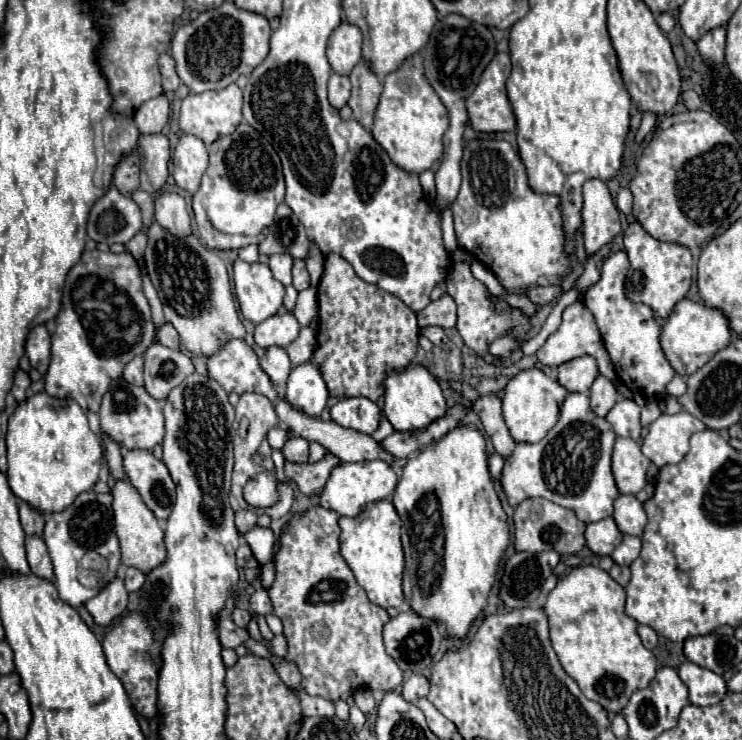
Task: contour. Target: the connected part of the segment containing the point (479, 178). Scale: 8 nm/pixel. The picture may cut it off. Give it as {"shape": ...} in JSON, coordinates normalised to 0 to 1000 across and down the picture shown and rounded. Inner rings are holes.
{"shape":[[[633,189],[623,211],[623,254],[609,276],[615,322],[642,351],[655,357],[671,381],[698,400],[709,400],[720,386],[755,384],[771,368],[771,349],[763,341],[763,314],[757,305],[755,268],[749,262],[725,262],[712,251],[709,224],[682,189]]]}

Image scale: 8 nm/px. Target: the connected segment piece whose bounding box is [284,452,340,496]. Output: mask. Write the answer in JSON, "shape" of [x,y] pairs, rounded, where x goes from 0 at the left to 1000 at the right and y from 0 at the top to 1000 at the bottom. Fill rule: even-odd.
{"shape":[[[439,611],[437,619],[426,627],[385,624],[383,638],[394,651],[399,651],[399,657],[404,659],[404,665],[410,670],[429,670],[445,643],[445,635],[456,627],[458,627],[458,622],[453,616],[447,616],[447,611]]]}

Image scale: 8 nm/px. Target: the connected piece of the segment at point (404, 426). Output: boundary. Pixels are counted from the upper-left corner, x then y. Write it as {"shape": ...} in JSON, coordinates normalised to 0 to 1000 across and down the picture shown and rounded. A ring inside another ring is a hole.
{"shape":[[[558,495],[558,497],[547,497],[544,503],[526,505],[518,522],[520,522],[518,562],[536,584],[566,584],[577,578],[577,573],[582,573],[588,562],[598,562],[598,551],[604,551],[601,538],[593,527],[593,519],[569,495]]]}

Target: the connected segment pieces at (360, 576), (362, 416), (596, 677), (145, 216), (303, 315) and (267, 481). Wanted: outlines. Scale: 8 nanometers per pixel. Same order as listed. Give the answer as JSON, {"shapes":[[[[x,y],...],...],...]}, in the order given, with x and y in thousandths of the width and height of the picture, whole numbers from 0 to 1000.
{"shapes":[[[[512,676],[496,681],[485,697],[458,700],[458,749],[469,768],[477,773],[480,786],[493,797],[501,816],[512,822],[539,822],[544,816],[542,805],[542,773],[544,773],[544,746],[539,735],[539,700],[531,689],[528,676]]],[[[461,538],[445,551],[445,562],[464,578],[482,581],[488,586],[504,586],[512,576],[515,557],[507,543],[496,538]]],[[[779,765],[779,768],[771,768],[765,776],[760,776],[752,784],[749,795],[739,803],[739,811],[733,816],[733,827],[741,841],[744,876],[752,886],[757,903],[763,905],[765,914],[771,914],[776,919],[776,924],[782,927],[787,941],[792,941],[792,946],[806,949],[825,965],[838,962],[844,957],[849,941],[857,932],[871,930],[873,922],[884,911],[884,889],[876,878],[871,878],[865,873],[865,868],[857,857],[860,841],[852,838],[849,832],[844,832],[841,811],[844,811],[841,795],[836,789],[830,789],[819,778],[819,773],[809,770],[806,765]]],[[[183,257],[178,270],[189,278],[194,308],[199,308],[205,303],[205,295],[208,295],[208,268],[199,259],[194,259],[194,257]]],[[[412,389],[402,395],[396,427],[404,435],[404,441],[415,441],[420,430],[429,424],[429,408],[426,408],[426,389]]],[[[353,638],[353,641],[342,643],[329,659],[329,673],[334,676],[337,684],[345,684],[345,686],[367,684],[375,676],[369,641],[367,638]]]]}

